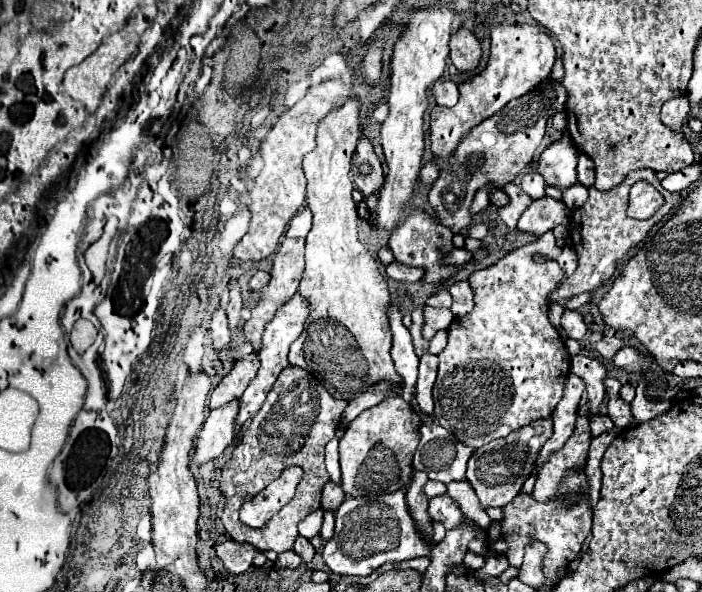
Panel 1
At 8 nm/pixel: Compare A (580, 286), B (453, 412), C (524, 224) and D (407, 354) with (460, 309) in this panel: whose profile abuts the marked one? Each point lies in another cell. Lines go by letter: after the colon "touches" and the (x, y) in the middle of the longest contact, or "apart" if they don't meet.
A: apart
B: touches (473, 301)
C: apart
D: apart

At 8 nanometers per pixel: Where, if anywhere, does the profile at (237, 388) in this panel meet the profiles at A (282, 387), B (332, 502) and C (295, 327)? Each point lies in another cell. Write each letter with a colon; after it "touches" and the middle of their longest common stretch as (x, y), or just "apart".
A: apart
B: apart
C: touches (253, 377)

